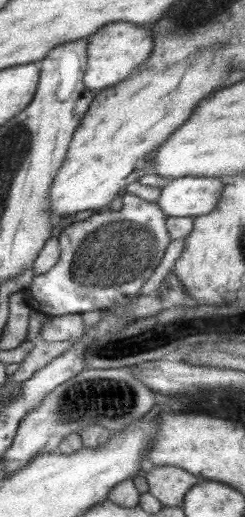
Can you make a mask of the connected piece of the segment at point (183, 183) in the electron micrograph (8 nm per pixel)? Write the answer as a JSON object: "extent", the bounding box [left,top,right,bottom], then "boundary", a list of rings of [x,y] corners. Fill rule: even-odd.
{"extent":[159,176,225,217],"boundary":[[[188,176],[169,181],[163,187],[159,203],[169,217],[202,217],[219,208],[225,178]]]}

